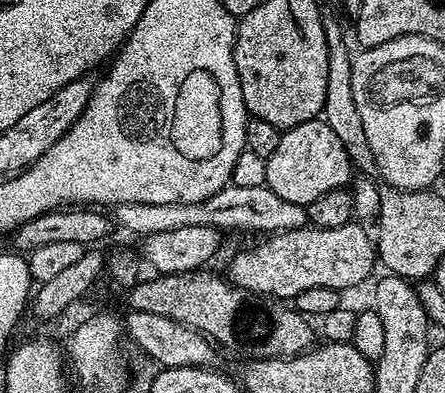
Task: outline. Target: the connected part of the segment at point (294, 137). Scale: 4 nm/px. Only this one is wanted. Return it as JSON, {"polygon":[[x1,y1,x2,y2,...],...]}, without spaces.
{"polygon":[[321,117,308,120,304,124,296,124,291,130,283,130,282,139,280,145,276,147,276,152,272,152,272,156,265,161,267,168,265,185,269,186,272,192,276,192,276,196,297,206,309,207,310,203,320,196,349,187,352,182,352,167,348,152,344,150,340,137,336,136,329,124]]}

